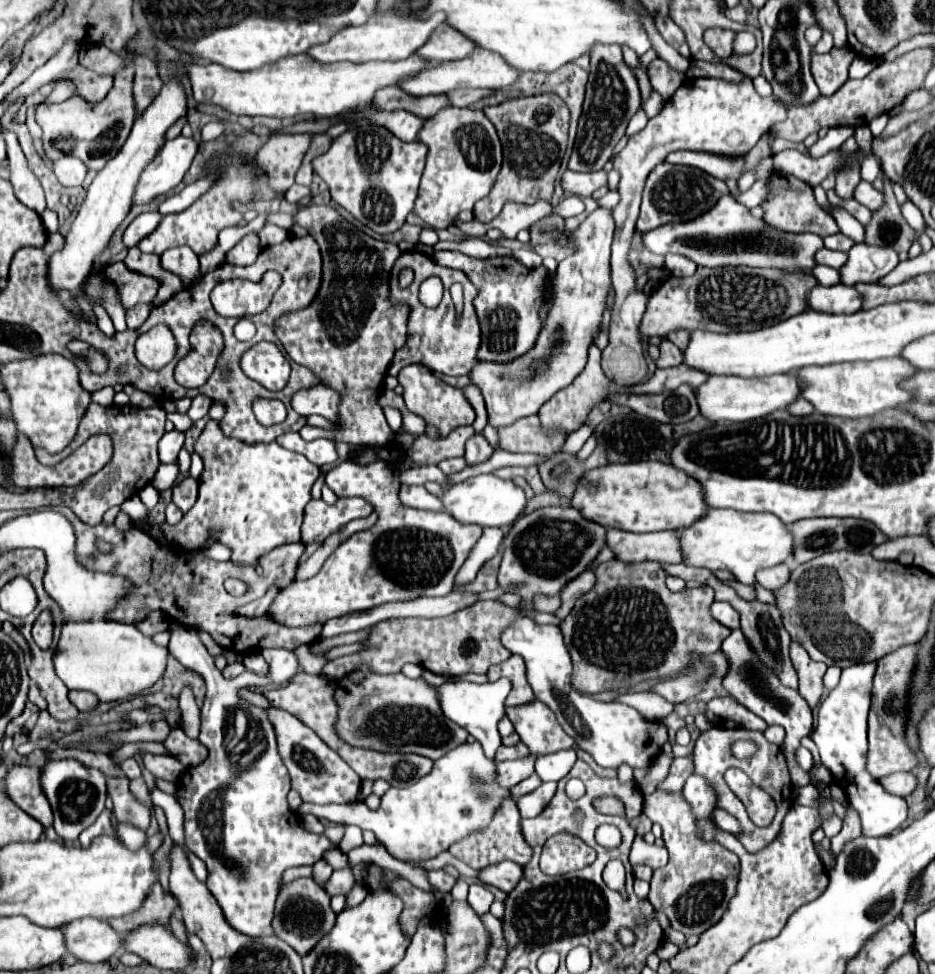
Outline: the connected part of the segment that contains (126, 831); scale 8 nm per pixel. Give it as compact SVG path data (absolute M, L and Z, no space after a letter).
M118 824L116 830L118 838L122 838L122 842L128 848L140 848L142 840L146 840L145 832L130 826L130 824Z

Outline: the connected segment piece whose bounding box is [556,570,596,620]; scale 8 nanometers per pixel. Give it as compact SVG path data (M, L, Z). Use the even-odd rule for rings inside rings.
M586 570L586 572L580 574L578 578L574 578L574 580L562 590L562 594L560 594L560 598L562 598L562 606L560 606L560 610L556 612L556 616L564 620L564 618L570 614L570 610L574 608L574 602L576 602L582 594L586 594L586 592L592 590L594 582L596 582L594 570Z

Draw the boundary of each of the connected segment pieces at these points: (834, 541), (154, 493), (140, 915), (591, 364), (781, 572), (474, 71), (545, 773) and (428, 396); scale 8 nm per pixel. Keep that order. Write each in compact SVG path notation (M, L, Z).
M810 518L810 520L798 520L790 526L790 532L794 534L794 560L798 564L808 562L820 554L834 552L834 550L848 550L848 552L858 552L858 554L870 554L876 546L888 542L886 534L878 530L872 522L864 522L858 518Z
M150 484L150 486L146 486L144 490L140 490L138 496L140 496L140 500L142 500L148 508L154 508L156 502L158 502L158 496L160 496L160 494L158 494L158 490Z
M156 884L140 910L130 916L110 918L108 922L120 934L128 934L142 924L170 924L174 912L178 912L178 900L170 890L164 890L160 884Z
M592 342L592 344L590 344L590 350L588 350L588 364L586 364L586 368L582 370L582 374L572 382L572 386L556 392L548 402L542 404L542 408L540 408L540 412L538 412L538 416L540 416L540 420L542 420L542 426L546 426L546 428L560 428L560 426L562 426L562 430L566 430L566 432L578 430L578 428L584 424L586 414L590 412L590 408L592 408L594 404L602 402L602 398L606 398L606 394L610 394L612 390L614 390L614 392L620 392L622 388L618 388L614 382L610 382L610 380L604 376L602 368L600 368L600 350L598 350L598 346Z
M778 564L774 568L766 568L766 570L760 570L756 574L756 582L768 590L778 590L782 588L786 582L790 580L790 568L788 564Z
M476 48L470 56L466 56L462 60L442 62L436 68L424 70L422 74L418 74L414 78L404 80L400 84L400 88L406 90L408 94L414 94L414 96L428 96L428 94L446 94L448 90L456 90L456 88L490 88L490 90L498 90L498 88L512 86L518 78L520 78L520 72L514 70L508 62L504 62L504 58L500 54Z
M576 748L538 756L536 758L536 774L540 776L542 782L550 782L550 780L558 782L560 778L566 776L566 772L570 772L574 762L576 762Z
M412 364L400 370L398 374L398 382L404 388L404 400L408 410L412 410L414 414L420 414L426 424L434 424L438 426L442 436L448 436L450 430L464 426L464 424L472 424L474 422L474 410L470 406L470 402L466 400L466 396L462 394L462 390L448 386L446 382L442 382L440 378L436 378L426 366L422 364Z

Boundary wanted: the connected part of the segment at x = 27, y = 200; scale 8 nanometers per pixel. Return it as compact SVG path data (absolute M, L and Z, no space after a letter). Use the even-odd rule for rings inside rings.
M6 132L4 134L4 140L6 140L8 160L10 160L10 168L12 168L10 182L14 186L16 198L24 206L28 206L30 210L42 214L44 208L46 208L44 192L42 192L42 186L40 186L38 178L26 166L26 158L24 158L24 152L22 152L18 140L16 140L16 134L14 132Z

